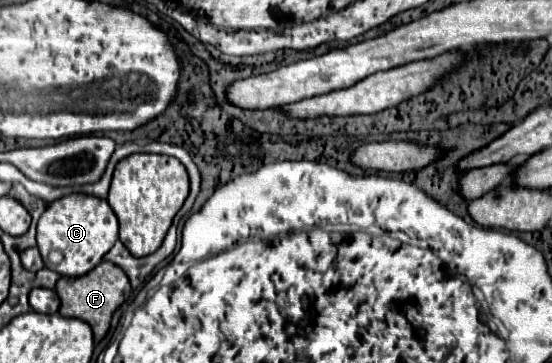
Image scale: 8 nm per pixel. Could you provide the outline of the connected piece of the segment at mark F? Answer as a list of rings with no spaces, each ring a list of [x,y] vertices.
[[[102,261],[98,267],[82,277],[60,277],[56,283],[56,293],[60,297],[60,315],[86,321],[92,327],[96,341],[104,339],[110,329],[110,319],[114,311],[130,297],[130,291],[132,289],[126,273],[110,261]]]

